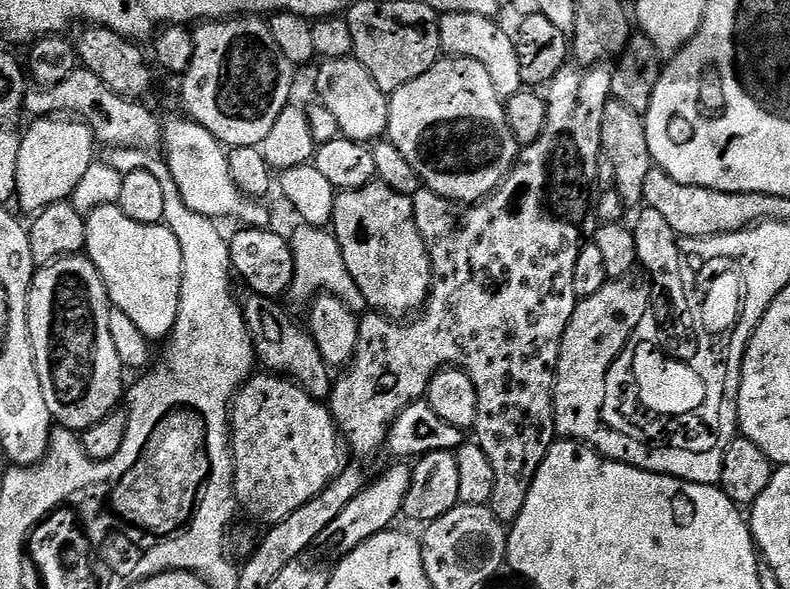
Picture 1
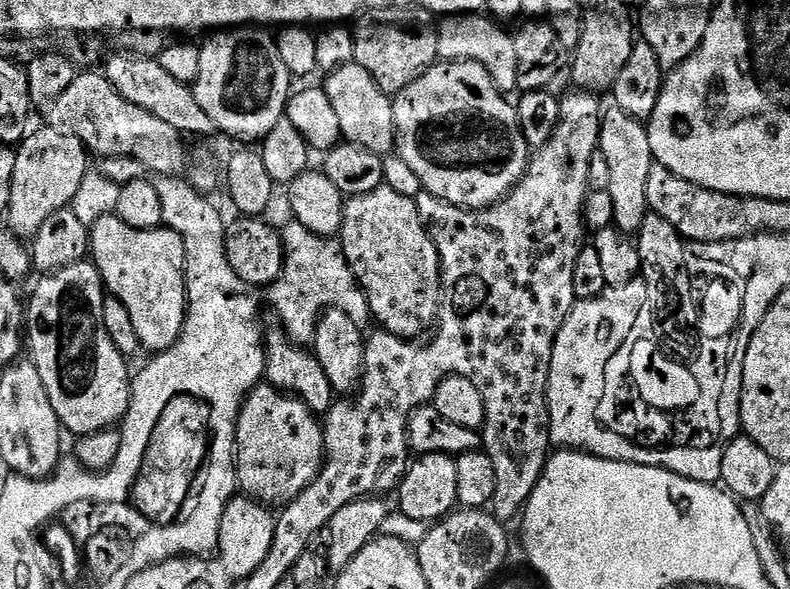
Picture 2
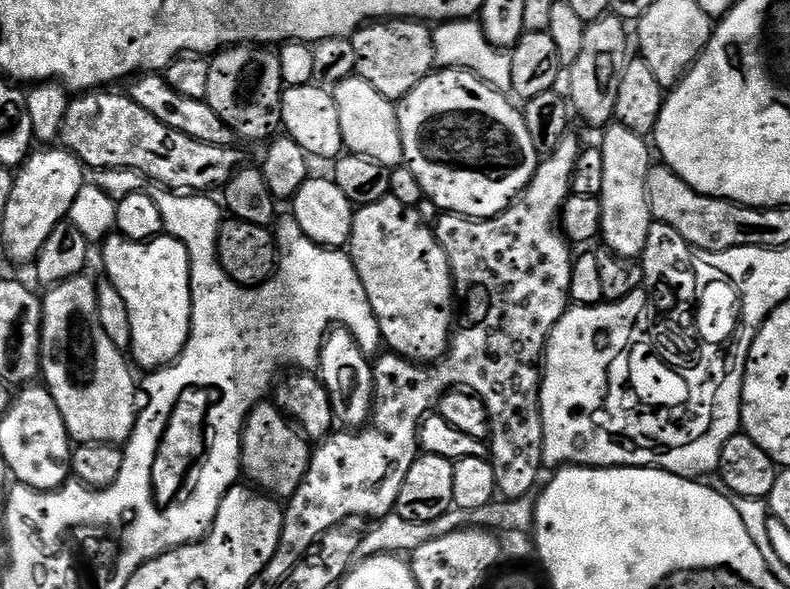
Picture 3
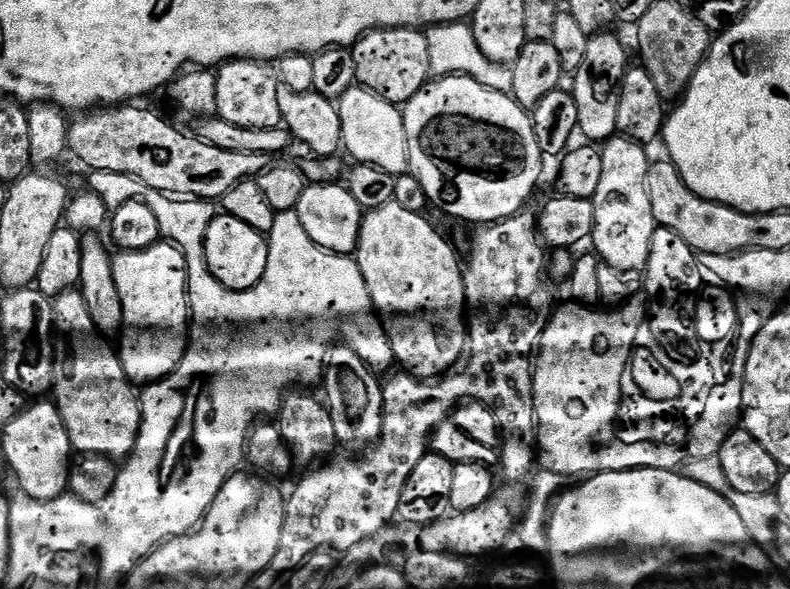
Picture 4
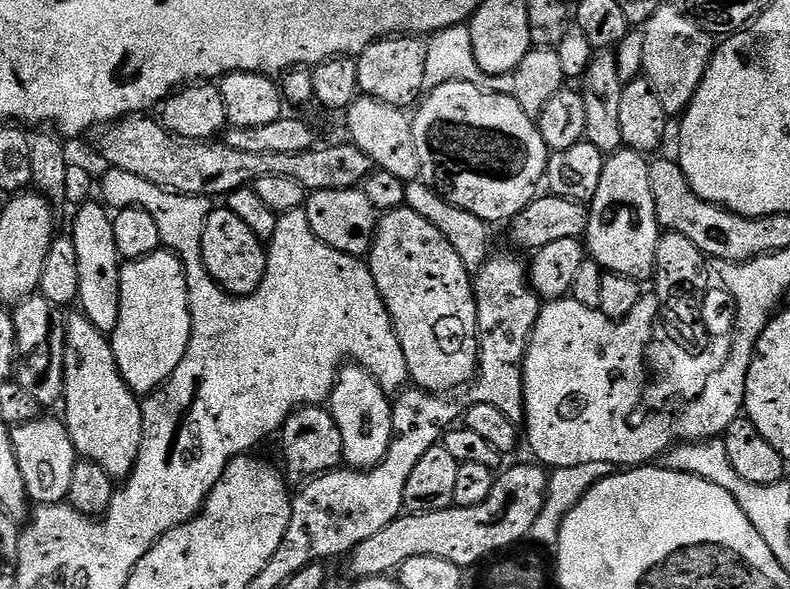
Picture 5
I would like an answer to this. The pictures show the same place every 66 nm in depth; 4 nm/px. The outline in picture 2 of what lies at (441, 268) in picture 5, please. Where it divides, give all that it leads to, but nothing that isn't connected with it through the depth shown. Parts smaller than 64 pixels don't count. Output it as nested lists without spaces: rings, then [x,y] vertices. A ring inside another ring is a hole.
[[[388,187],[370,190],[365,196],[351,197],[344,205],[344,221],[338,239],[354,278],[366,294],[371,319],[377,320],[383,331],[415,341],[437,323],[442,303],[440,255],[426,221],[418,214],[415,199],[403,197]]]

